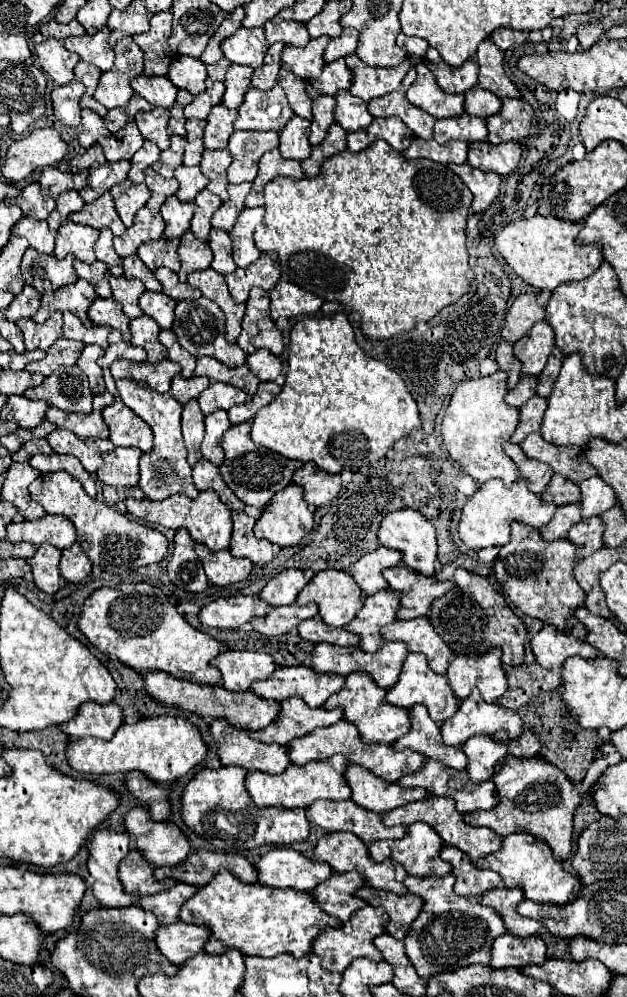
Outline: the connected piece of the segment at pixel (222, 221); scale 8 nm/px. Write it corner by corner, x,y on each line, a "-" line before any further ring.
250,183
228,185
228,193
230,193
230,199
212,215
212,227
214,229
230,231
234,227
238,213
244,209
244,199
250,193

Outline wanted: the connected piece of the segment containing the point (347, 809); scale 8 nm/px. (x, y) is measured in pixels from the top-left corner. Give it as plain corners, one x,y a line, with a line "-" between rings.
316,801
306,809
310,823
326,831
350,831
364,843
378,839
398,839
406,835
404,827
384,827
382,817
354,805
354,801

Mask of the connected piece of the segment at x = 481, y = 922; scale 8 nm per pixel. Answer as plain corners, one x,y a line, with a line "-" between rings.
448,873
444,877
404,877
402,881
408,893
422,899
422,913
410,925
404,947
406,957
414,965
416,973
424,979
454,971
464,965
488,965
490,963
490,945
494,937
506,933
502,925
502,917
494,913
494,909
480,905
478,897
458,897
452,891
454,875

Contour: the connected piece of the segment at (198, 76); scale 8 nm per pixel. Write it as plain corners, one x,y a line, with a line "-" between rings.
178,55
172,59
166,77
178,87
178,89
186,89
192,95
202,93
204,81
206,81
206,65
196,59
196,57
186,57
186,55

